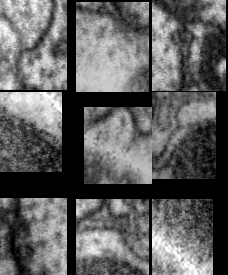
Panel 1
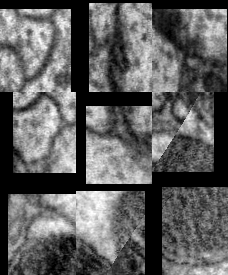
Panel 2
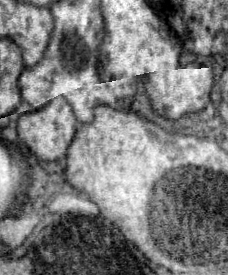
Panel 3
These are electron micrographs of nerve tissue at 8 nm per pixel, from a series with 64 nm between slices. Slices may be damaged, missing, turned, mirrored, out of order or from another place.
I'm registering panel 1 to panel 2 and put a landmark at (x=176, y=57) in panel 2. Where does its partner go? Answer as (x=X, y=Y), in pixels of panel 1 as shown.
(x=177, y=25)

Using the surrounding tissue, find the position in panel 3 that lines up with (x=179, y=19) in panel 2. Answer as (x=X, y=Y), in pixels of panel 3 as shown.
(x=175, y=9)

